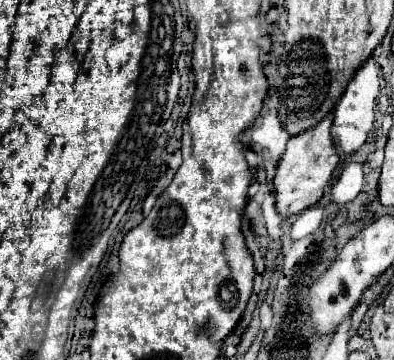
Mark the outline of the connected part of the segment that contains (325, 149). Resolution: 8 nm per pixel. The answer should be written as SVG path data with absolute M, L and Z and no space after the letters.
M328 113L316 127L310 127L308 131L302 131L300 135L294 135L288 139L286 151L278 161L276 177L274 177L276 209L282 217L288 217L312 207L324 195L324 189L340 161L330 127L332 127L332 113Z

